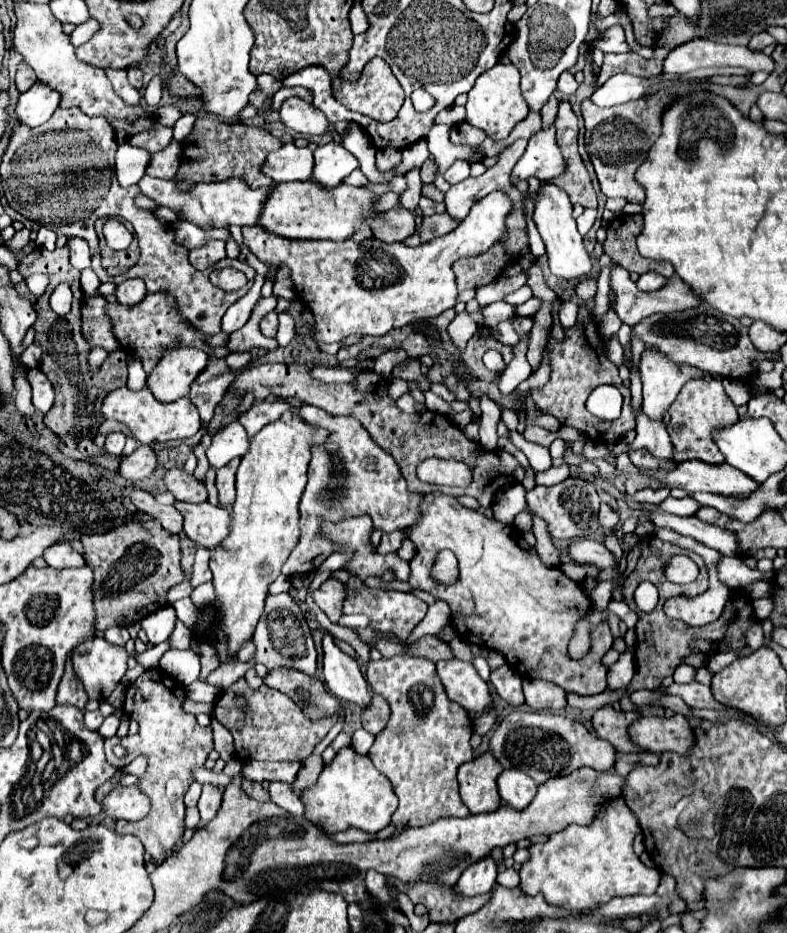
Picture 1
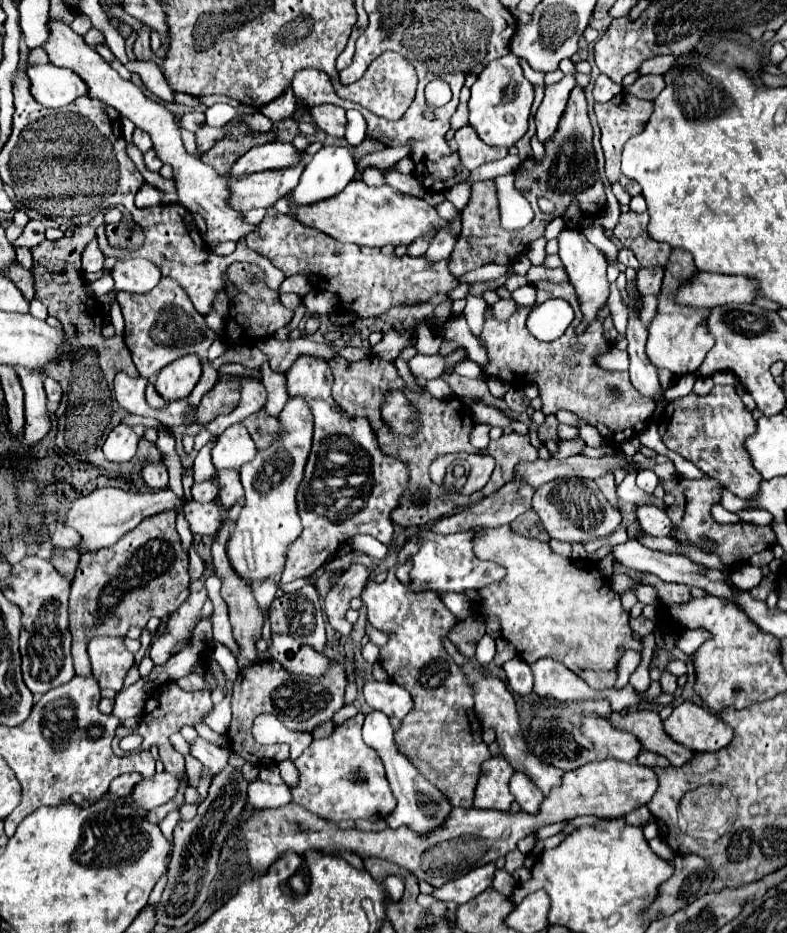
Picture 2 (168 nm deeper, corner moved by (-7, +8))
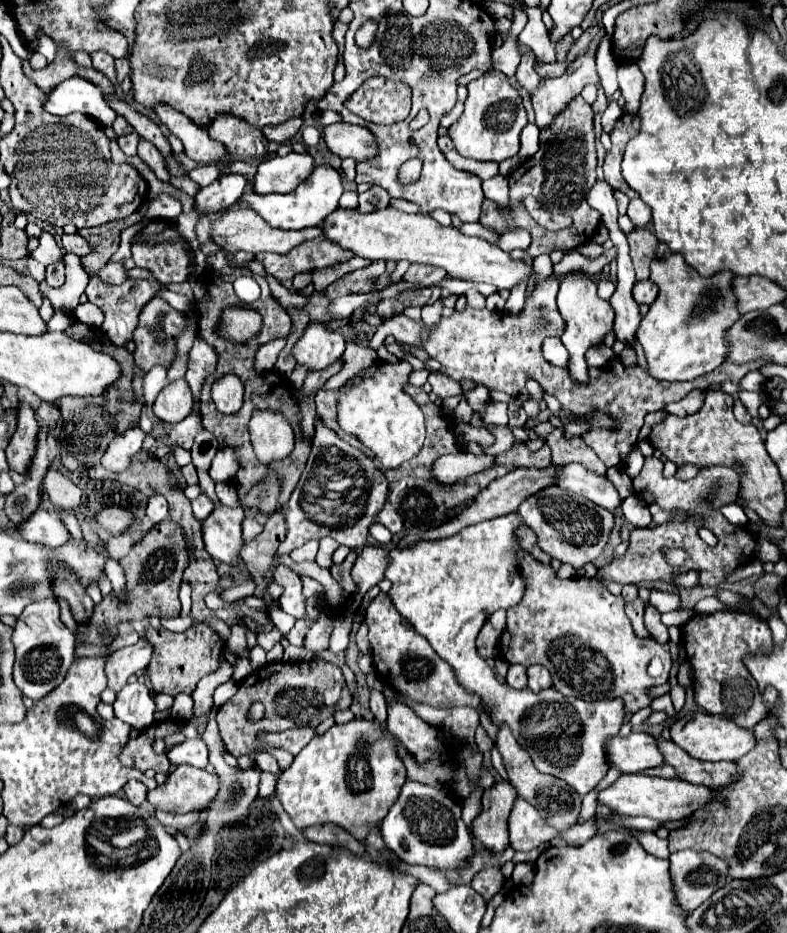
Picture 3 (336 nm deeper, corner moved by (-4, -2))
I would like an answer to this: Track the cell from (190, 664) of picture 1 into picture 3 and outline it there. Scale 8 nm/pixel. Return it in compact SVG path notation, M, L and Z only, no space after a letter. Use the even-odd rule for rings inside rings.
M142 683L126 685L114 701L114 715L138 731L152 725L154 713L156 713L154 697Z

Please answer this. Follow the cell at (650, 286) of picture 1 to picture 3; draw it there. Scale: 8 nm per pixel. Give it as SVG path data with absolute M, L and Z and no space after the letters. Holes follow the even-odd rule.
M638 281L634 285L634 299L638 303L646 303L646 305L652 305L656 295L658 295L658 287L652 283L652 281Z

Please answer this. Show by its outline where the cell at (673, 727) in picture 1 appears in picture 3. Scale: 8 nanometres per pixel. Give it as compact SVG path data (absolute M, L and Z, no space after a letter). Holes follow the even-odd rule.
M696 713L696 717L678 717L670 727L670 737L680 749L702 761L738 761L754 747L752 731L738 727L734 721L722 715L708 713Z

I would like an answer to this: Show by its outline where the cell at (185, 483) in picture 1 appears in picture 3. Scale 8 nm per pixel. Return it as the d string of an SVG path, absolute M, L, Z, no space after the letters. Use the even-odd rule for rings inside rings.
M204 493L198 495L198 497L192 501L192 511L194 511L194 517L196 517L196 519L206 519L212 509L214 509L214 503L212 503L212 499L206 497Z

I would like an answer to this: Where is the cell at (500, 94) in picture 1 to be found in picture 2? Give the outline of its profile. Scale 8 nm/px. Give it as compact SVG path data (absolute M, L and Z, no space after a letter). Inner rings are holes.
M509 53L501 59L487 63L471 87L469 99L469 125L477 131L479 139L491 147L511 147L527 133L529 111L533 105L533 85L523 77L519 59Z

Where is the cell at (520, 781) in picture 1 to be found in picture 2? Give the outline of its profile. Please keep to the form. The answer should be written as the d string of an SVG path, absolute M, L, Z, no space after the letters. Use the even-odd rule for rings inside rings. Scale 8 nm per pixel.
M515 773L511 777L511 793L515 795L515 801L519 803L519 807L529 813L529 815L535 815L539 813L539 805L543 801L543 795L537 791L535 783L523 775L523 773Z

